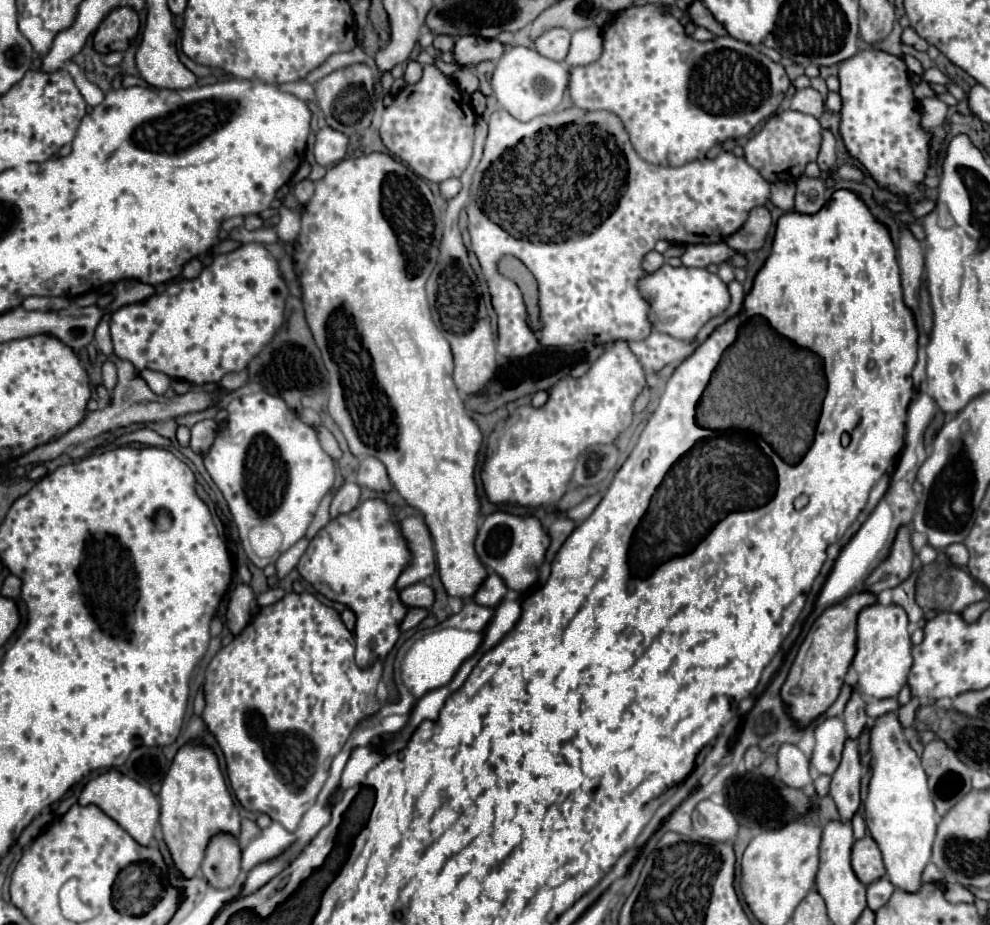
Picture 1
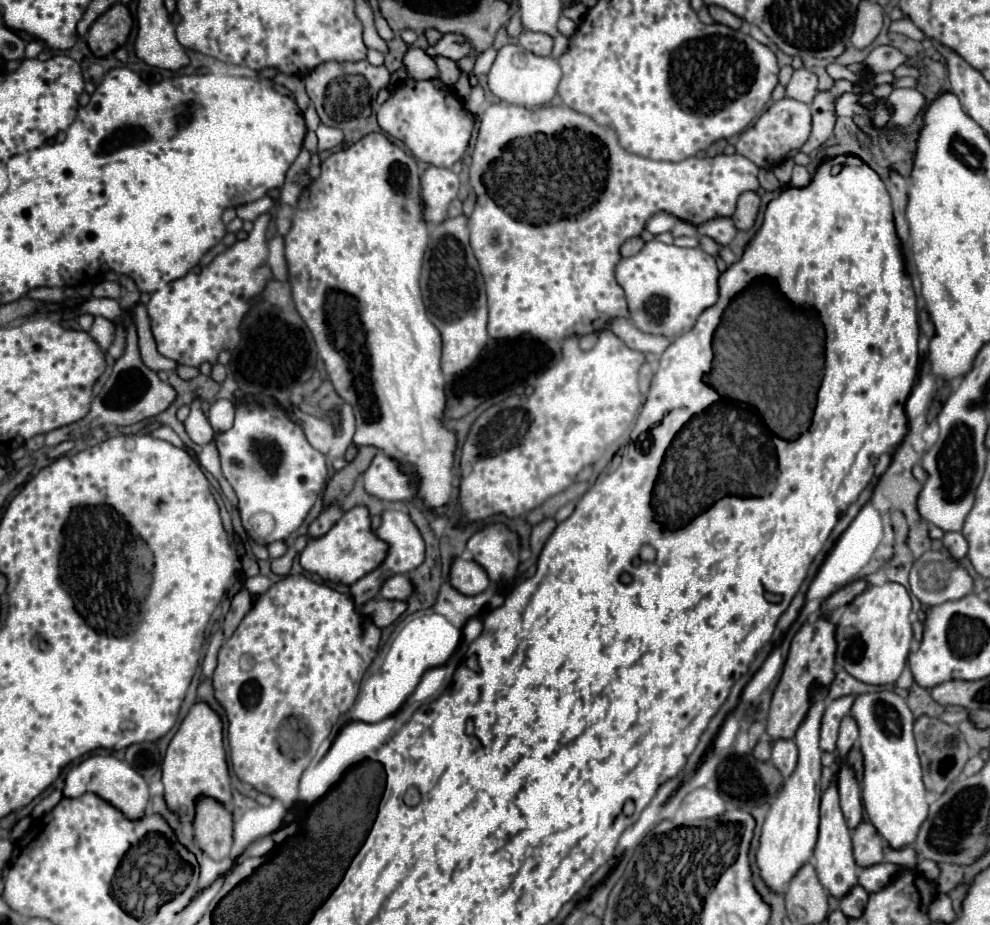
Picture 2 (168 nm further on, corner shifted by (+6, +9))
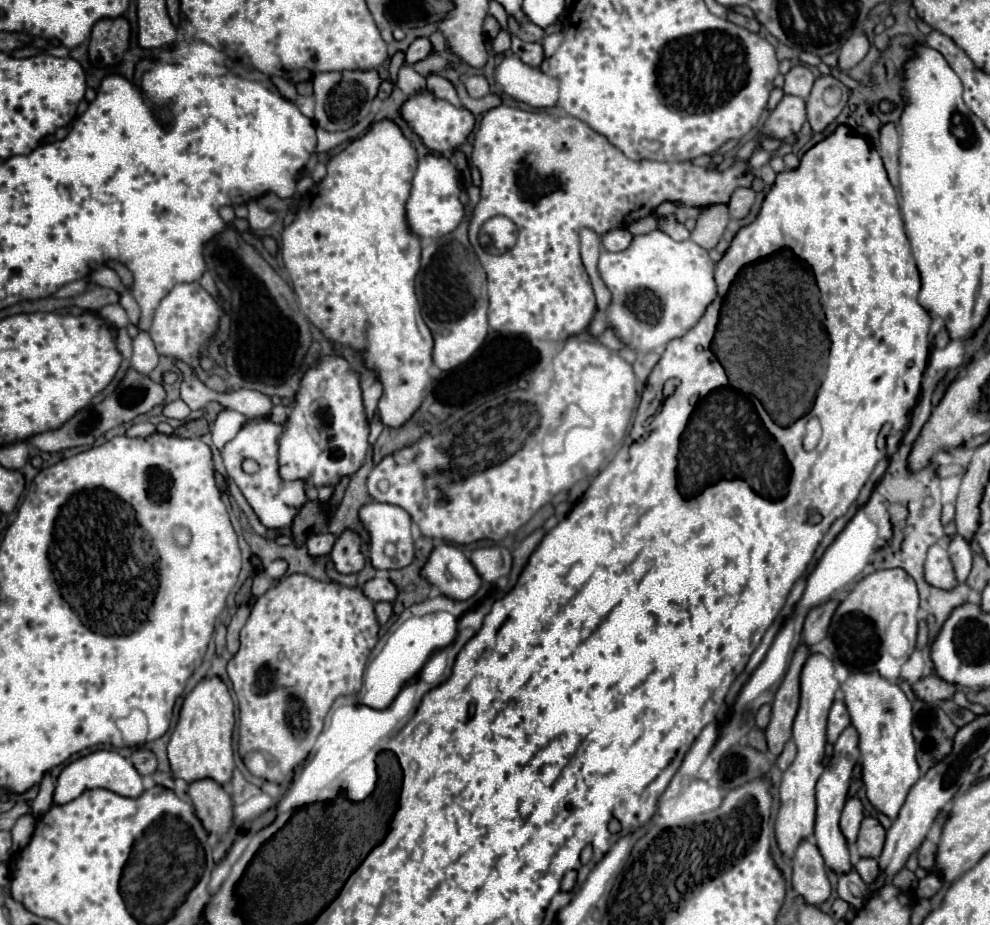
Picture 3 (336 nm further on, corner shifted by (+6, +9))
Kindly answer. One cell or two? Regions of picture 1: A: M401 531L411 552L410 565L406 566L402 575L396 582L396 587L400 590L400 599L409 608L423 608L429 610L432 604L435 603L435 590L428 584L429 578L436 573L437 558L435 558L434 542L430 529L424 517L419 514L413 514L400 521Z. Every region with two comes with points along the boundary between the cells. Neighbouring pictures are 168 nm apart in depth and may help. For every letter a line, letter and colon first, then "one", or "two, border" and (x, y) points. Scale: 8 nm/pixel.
A: two, border (427, 581), (414, 582), (400, 590)

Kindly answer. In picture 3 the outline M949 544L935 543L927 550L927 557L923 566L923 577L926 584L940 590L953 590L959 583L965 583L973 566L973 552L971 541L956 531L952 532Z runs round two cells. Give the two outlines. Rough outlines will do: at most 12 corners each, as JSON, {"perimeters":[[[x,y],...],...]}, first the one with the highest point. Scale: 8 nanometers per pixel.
{"perimeters":[[[952,532],[946,549],[956,581],[965,583],[973,566],[971,541]],[[935,543],[923,566],[926,584],[953,590],[954,567],[946,546]]]}

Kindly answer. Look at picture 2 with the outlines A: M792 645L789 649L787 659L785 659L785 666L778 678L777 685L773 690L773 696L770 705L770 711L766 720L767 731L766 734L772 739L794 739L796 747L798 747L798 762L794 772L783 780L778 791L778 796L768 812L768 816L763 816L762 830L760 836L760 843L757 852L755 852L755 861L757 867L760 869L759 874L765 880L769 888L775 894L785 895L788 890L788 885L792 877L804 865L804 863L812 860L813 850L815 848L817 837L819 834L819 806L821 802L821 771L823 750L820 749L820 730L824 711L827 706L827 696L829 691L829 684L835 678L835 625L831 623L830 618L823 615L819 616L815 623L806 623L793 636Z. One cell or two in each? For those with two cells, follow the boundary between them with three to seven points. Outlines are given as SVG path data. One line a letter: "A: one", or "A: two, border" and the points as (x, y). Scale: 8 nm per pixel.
A: two, border (828, 687), (816, 683), (810, 689), (809, 706), (793, 738)

